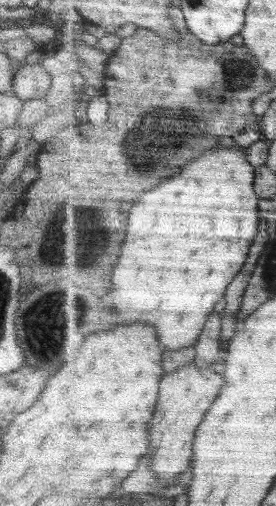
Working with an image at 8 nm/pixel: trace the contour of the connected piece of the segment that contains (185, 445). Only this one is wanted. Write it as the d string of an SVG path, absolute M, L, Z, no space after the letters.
M196 363L179 368L177 372L169 374L167 380L163 380L159 408L155 420L151 420L149 426L151 428L149 456L153 456L153 470L157 468L159 480L163 482L165 488L169 488L169 484L173 484L183 474L183 470L191 466L197 430L201 428L215 401L222 395L225 383L227 383L225 374L217 373L212 366L199 368Z

